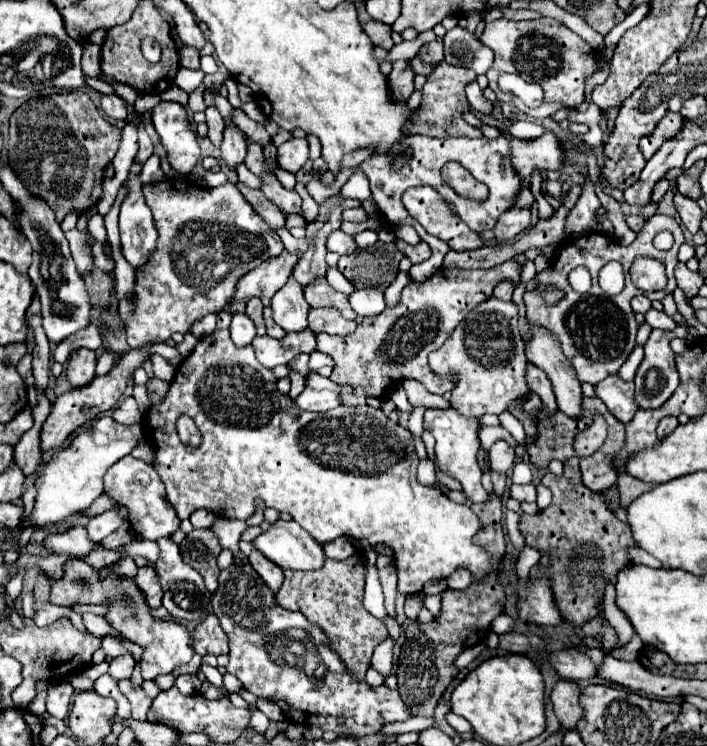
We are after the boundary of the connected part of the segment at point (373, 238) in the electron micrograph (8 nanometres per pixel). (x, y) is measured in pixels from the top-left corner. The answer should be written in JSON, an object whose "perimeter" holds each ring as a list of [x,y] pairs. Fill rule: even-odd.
{"perimeter":[[[365,230],[353,236],[358,248],[366,248],[375,244],[378,238],[378,232]]]}

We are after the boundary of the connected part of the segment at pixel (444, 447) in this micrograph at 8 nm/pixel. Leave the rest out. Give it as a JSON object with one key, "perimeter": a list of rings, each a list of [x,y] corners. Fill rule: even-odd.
{"perimeter":[[[448,408],[448,410],[426,410],[424,414],[424,430],[428,430],[434,440],[436,440],[436,458],[438,458],[438,464],[440,468],[456,478],[466,496],[474,502],[474,504],[482,504],[488,500],[488,492],[484,490],[482,482],[480,482],[480,476],[482,476],[482,470],[476,462],[476,454],[478,454],[478,448],[480,448],[480,440],[478,440],[478,420],[476,418],[464,418],[460,416],[454,408]]]}

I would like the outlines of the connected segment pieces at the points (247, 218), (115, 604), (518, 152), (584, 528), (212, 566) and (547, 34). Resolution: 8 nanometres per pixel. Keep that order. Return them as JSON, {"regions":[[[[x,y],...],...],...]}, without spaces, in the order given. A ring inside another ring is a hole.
{"regions":[[[[164,178],[160,182],[144,184],[142,194],[154,214],[160,236],[150,260],[136,270],[134,292],[122,298],[118,306],[130,348],[138,348],[146,342],[166,342],[174,332],[186,334],[190,324],[198,318],[224,310],[234,294],[238,268],[242,268],[242,264],[260,264],[262,260],[276,258],[284,252],[280,236],[256,214],[256,210],[252,210],[252,206],[248,206],[248,202],[244,202],[244,196],[232,182],[202,190],[198,184],[188,184],[178,178]]],[[[70,558],[64,568],[62,568],[62,578],[52,578],[48,572],[42,572],[48,582],[50,582],[50,594],[48,602],[56,606],[66,606],[72,608],[74,604],[106,604],[108,612],[104,614],[106,622],[120,632],[122,638],[136,642],[144,648],[144,662],[142,662],[142,678],[154,680],[158,674],[168,674],[176,670],[182,664],[188,664],[194,650],[192,650],[192,636],[186,626],[180,622],[166,622],[166,620],[156,620],[150,614],[150,606],[142,594],[142,590],[134,584],[134,580],[128,578],[118,578],[114,576],[114,564],[108,566],[110,576],[106,580],[100,580],[100,568],[90,566],[82,558]]],[[[500,130],[500,134],[508,138],[512,168],[522,178],[530,176],[534,170],[560,170],[566,164],[566,152],[554,132],[544,132],[534,140],[514,138],[504,130]]],[[[570,458],[564,462],[562,476],[554,476],[548,472],[542,478],[542,484],[552,490],[552,504],[540,510],[536,516],[518,512],[520,532],[528,546],[552,554],[548,578],[554,602],[564,622],[582,628],[590,618],[596,616],[596,606],[598,598],[604,594],[604,584],[608,580],[616,582],[618,570],[630,562],[626,550],[634,546],[634,538],[630,526],[626,522],[620,522],[608,510],[604,496],[584,486],[580,478],[578,458]]],[[[192,530],[180,544],[180,552],[186,564],[190,564],[206,582],[206,588],[214,592],[218,588],[220,568],[216,566],[216,556],[222,552],[222,546],[216,534],[206,530]]],[[[538,18],[538,20],[526,20],[526,22],[514,22],[514,20],[494,20],[488,22],[480,42],[494,52],[494,64],[486,72],[490,88],[496,92],[500,102],[514,100],[516,108],[524,114],[546,118],[552,116],[562,106],[580,106],[584,98],[584,78],[590,76],[596,70],[596,52],[590,48],[588,42],[584,42],[578,34],[574,34],[568,26],[554,18]],[[500,72],[516,72],[528,82],[536,82],[544,88],[548,94],[548,108],[530,110],[526,108],[514,94],[504,94],[498,88],[498,74]]]]}

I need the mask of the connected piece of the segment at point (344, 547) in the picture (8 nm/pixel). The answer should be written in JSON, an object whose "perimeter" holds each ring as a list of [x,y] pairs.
{"perimeter":[[[336,538],[336,542],[324,542],[322,548],[324,548],[324,554],[328,558],[344,560],[344,558],[352,556],[356,550],[360,550],[360,544],[350,540],[350,538]]]}

